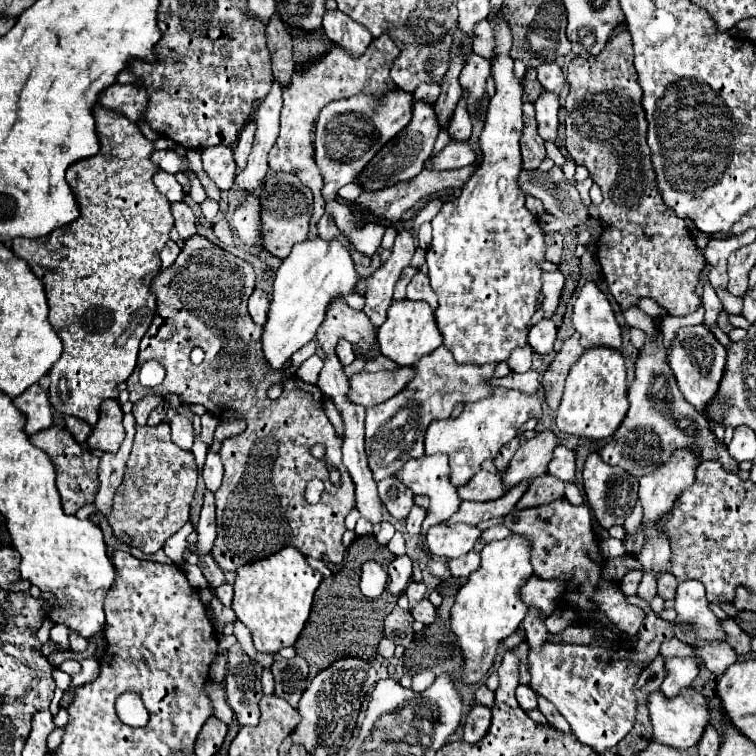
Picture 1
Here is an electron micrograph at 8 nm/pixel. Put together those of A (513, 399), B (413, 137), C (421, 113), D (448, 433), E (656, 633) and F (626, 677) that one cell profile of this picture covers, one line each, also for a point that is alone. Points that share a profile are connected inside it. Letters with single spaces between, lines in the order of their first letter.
A D
B C
E
F

